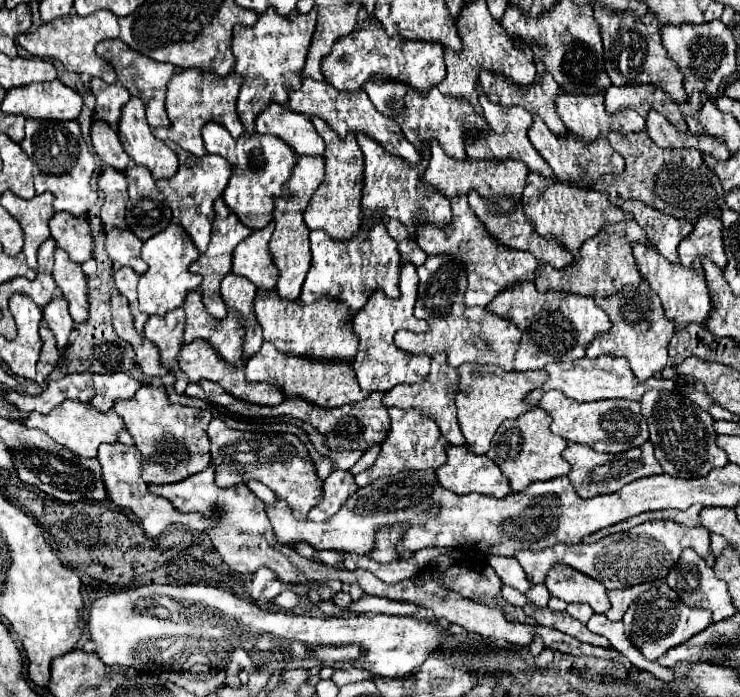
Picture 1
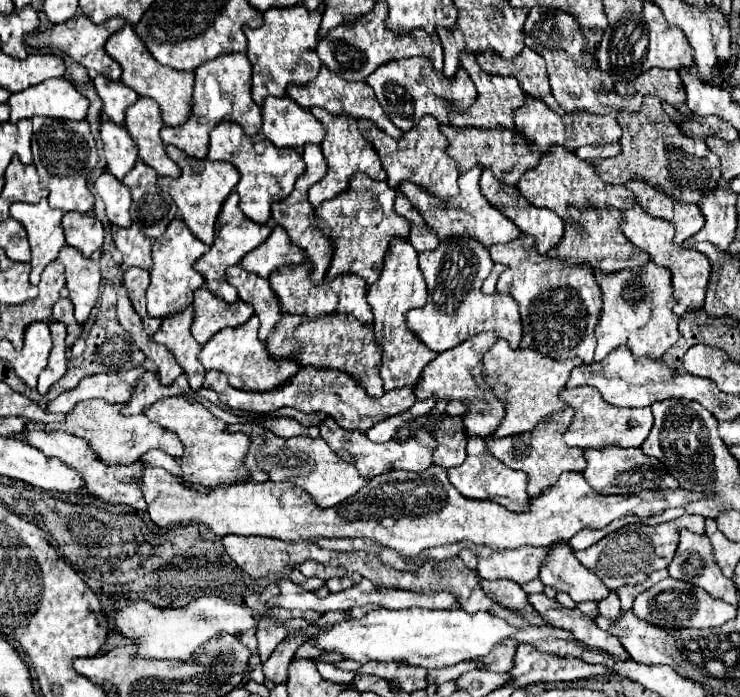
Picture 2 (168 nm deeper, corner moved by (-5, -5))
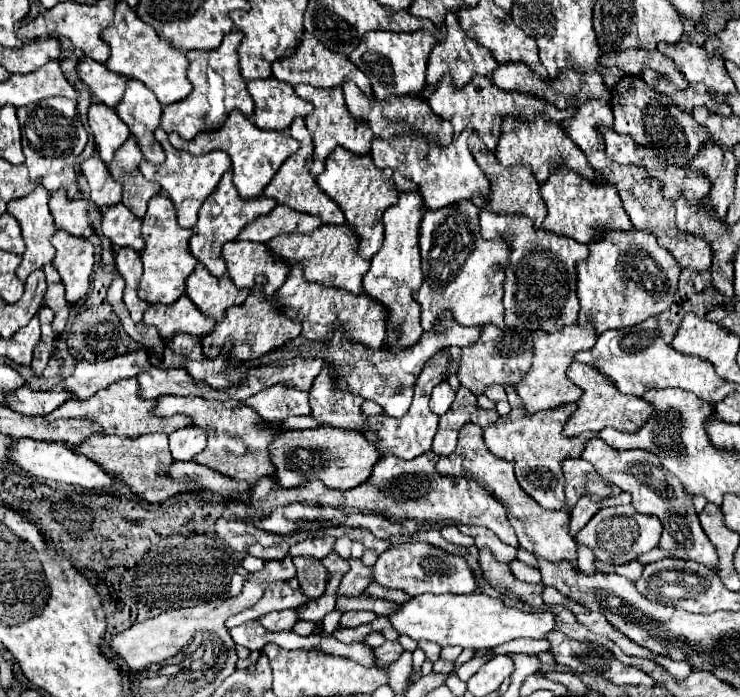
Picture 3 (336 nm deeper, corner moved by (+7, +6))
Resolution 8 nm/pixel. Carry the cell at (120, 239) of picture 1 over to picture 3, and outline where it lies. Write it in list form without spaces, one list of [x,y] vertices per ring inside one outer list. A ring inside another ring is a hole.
[[[114,204],[104,210],[102,216],[102,234],[110,238],[116,248],[134,248],[142,252],[144,240],[140,234],[140,220],[124,208],[124,204]]]

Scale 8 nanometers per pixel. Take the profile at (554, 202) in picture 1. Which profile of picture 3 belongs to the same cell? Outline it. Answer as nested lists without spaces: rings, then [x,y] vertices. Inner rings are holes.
[[[508,118],[508,120],[504,120],[502,128],[504,130],[500,136],[500,144],[496,148],[496,158],[502,166],[506,166],[506,168],[518,166],[518,164],[530,166],[532,174],[540,186],[548,180],[548,174],[552,174],[550,170],[560,170],[562,166],[570,168],[572,172],[580,174],[582,178],[596,180],[596,172],[592,172],[592,166],[588,164],[584,152],[562,132],[560,124],[548,122],[544,118],[536,118],[532,122]]]

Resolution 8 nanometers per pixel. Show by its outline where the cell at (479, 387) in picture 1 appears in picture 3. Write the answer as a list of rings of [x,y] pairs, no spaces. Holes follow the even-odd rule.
[[[592,324],[580,326],[564,326],[558,332],[544,332],[544,330],[536,330],[532,332],[532,366],[530,370],[524,374],[524,378],[514,386],[516,394],[522,400],[522,408],[528,416],[540,412],[540,410],[548,410],[548,408],[558,408],[562,404],[568,402],[576,402],[582,394],[582,390],[578,386],[574,386],[568,378],[566,378],[566,368],[572,364],[574,352],[578,350],[588,350],[596,344],[596,332],[592,328]]]

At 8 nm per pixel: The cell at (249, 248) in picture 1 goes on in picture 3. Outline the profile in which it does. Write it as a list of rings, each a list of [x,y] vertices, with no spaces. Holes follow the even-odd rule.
[[[276,206],[270,214],[260,216],[252,224],[248,224],[238,234],[238,240],[266,244],[268,240],[272,240],[278,234],[308,234],[320,224],[322,222],[318,216],[302,214],[288,206]]]

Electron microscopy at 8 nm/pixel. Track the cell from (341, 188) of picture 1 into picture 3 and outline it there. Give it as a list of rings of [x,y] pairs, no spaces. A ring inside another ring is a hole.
[[[298,84],[294,88],[294,92],[302,98],[302,100],[308,100],[314,104],[314,112],[306,118],[306,126],[314,138],[314,162],[312,162],[312,176],[316,178],[320,172],[324,172],[324,160],[330,156],[330,152],[336,148],[336,146],[342,146],[346,148],[348,152],[356,154],[356,156],[368,156],[370,154],[370,144],[372,144],[372,130],[366,126],[366,124],[358,124],[352,114],[348,112],[346,104],[344,104],[344,96],[342,96],[342,88],[330,88],[330,90],[324,90],[324,88],[312,88],[308,84]]]

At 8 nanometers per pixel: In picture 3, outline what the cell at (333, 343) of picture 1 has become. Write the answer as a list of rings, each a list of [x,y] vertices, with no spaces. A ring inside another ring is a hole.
[[[346,224],[344,226],[320,226],[310,234],[294,234],[294,236],[280,234],[272,238],[266,246],[272,252],[272,256],[282,258],[290,268],[296,264],[302,264],[304,280],[342,288],[342,290],[352,292],[354,296],[362,294],[362,276],[370,268],[370,262],[356,254],[356,236]]]

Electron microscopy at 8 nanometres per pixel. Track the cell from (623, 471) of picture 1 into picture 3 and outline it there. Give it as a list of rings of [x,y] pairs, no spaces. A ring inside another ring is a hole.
[[[590,438],[586,442],[586,448],[582,452],[582,458],[588,460],[604,480],[610,484],[620,486],[624,492],[632,494],[632,502],[636,512],[640,514],[652,514],[662,520],[664,532],[660,538],[658,548],[668,552],[668,558],[678,558],[678,560],[696,560],[698,564],[708,564],[714,572],[718,572],[718,556],[704,534],[698,514],[692,510],[692,496],[688,496],[682,490],[682,484],[678,482],[676,476],[672,476],[662,464],[660,458],[656,458],[650,452],[644,450],[628,450],[620,452],[606,444],[602,438]]]

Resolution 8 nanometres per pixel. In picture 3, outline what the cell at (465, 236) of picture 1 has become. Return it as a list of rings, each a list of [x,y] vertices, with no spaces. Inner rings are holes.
[[[466,128],[452,144],[444,148],[436,148],[436,144],[424,142],[424,138],[416,134],[404,134],[398,140],[372,140],[372,160],[376,168],[392,168],[398,170],[406,180],[418,184],[420,194],[430,210],[440,210],[450,204],[458,204],[460,200],[486,200],[488,196],[488,178],[482,174],[478,164],[474,162],[468,150],[468,136],[472,134]]]

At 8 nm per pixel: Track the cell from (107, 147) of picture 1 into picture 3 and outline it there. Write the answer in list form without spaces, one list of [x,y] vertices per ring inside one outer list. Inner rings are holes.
[[[92,104],[88,110],[88,124],[94,132],[96,150],[104,164],[110,164],[114,158],[114,152],[128,140],[130,130],[128,126],[118,118],[116,110],[104,106],[104,104]]]

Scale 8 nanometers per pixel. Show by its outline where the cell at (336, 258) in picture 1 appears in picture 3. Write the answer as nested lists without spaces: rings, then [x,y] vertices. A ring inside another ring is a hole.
[[[334,148],[326,160],[326,170],[316,178],[320,190],[330,196],[346,216],[346,224],[358,238],[358,256],[370,260],[382,246],[384,226],[382,212],[398,200],[398,192],[392,186],[392,172],[380,170],[372,164],[370,156],[354,156],[344,148]]]

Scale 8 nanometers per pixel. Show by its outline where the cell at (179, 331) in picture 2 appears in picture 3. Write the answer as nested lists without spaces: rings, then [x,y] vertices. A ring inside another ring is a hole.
[[[184,294],[174,304],[150,304],[144,314],[144,324],[158,328],[164,342],[170,342],[176,332],[186,332],[192,336],[208,336],[214,328],[214,320],[204,316],[194,302]]]

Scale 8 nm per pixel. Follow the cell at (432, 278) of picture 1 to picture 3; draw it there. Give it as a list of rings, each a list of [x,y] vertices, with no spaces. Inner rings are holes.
[[[458,202],[442,210],[428,210],[420,224],[420,254],[422,254],[422,272],[424,282],[416,292],[416,302],[422,308],[420,324],[424,332],[436,328],[444,312],[452,312],[452,318],[462,326],[478,326],[484,322],[492,322],[498,328],[506,328],[502,314],[502,282],[504,282],[504,266],[508,262],[508,246],[504,240],[484,240],[478,234],[478,208],[472,202]],[[494,264],[500,264],[500,270],[494,270]]]

